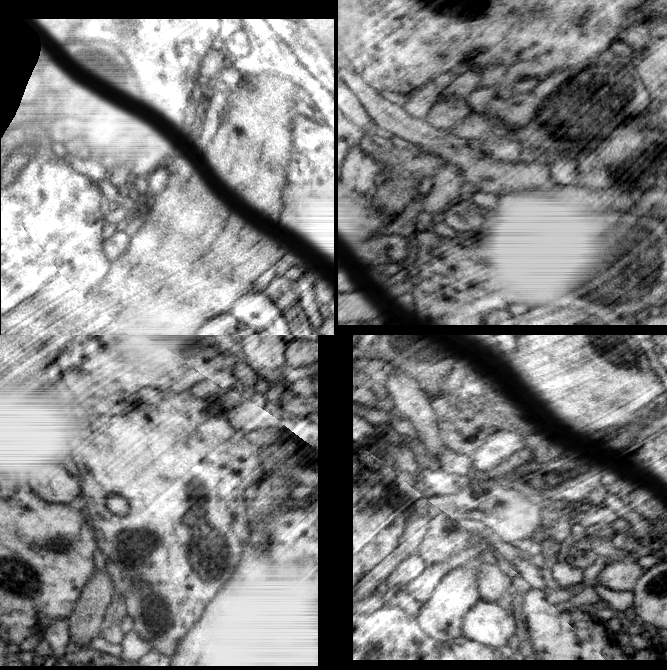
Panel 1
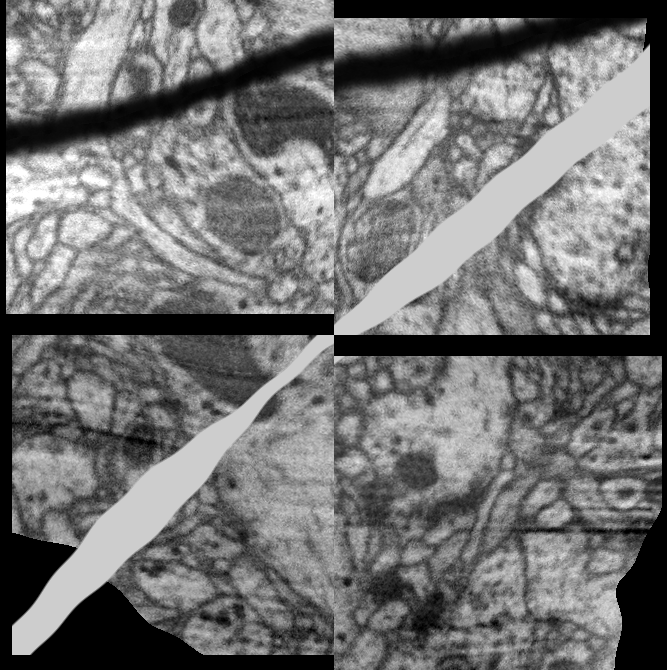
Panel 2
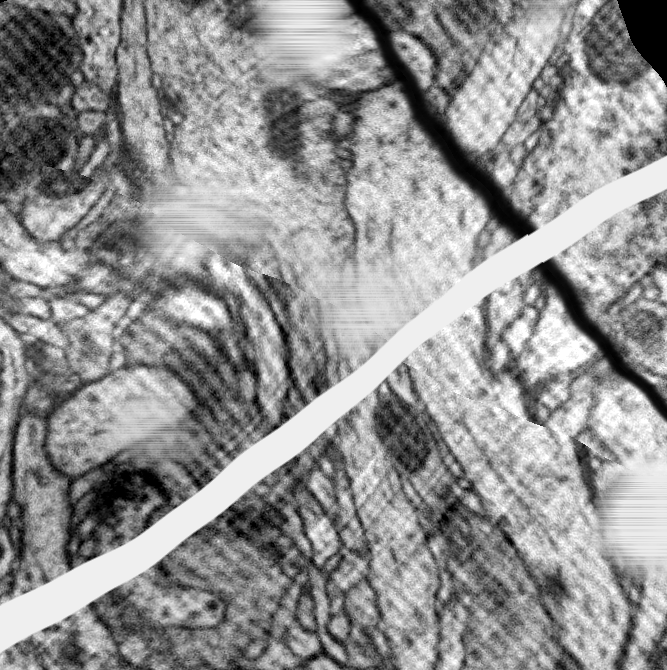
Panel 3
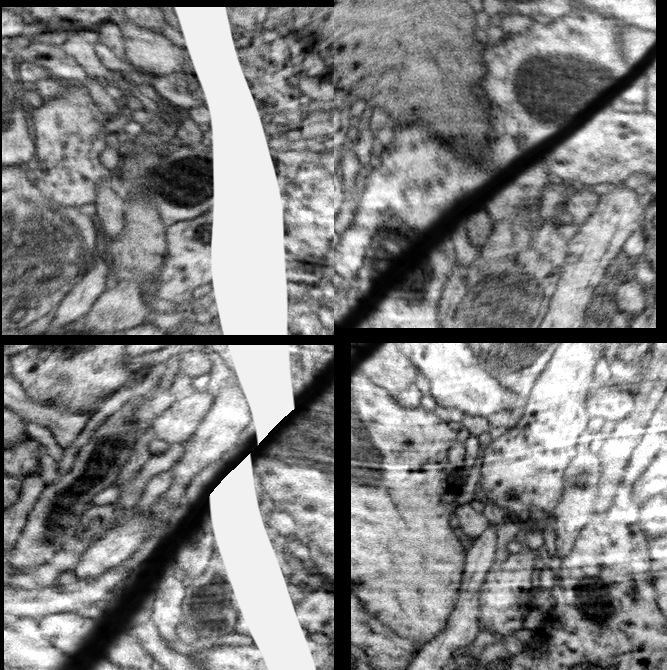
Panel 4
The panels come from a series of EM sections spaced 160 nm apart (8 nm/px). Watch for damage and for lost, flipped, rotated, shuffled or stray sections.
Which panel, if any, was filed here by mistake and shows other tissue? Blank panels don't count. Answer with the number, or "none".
3

